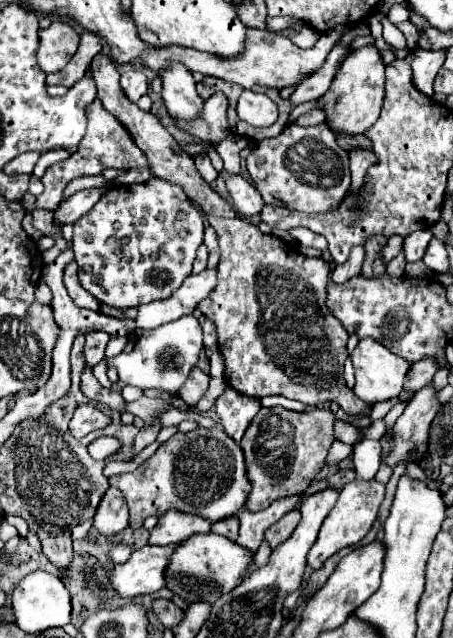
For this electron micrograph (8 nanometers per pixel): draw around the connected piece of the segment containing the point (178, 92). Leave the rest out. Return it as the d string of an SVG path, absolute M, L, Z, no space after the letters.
M171 64L159 72L161 78L161 98L169 114L191 120L199 116L203 100L195 92L193 74L183 64Z

